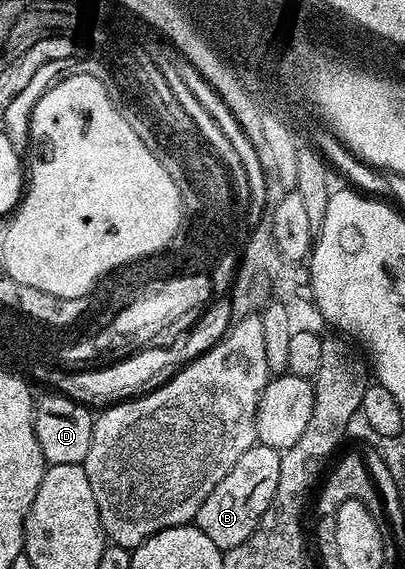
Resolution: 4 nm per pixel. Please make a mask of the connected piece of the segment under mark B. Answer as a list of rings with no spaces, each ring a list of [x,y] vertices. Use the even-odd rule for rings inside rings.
[[[260,442],[254,444],[247,454],[243,454],[243,458],[239,458],[239,462],[235,462],[231,474],[227,474],[227,478],[223,478],[211,494],[207,494],[207,502],[203,502],[197,511],[196,528],[203,530],[203,534],[207,534],[207,538],[211,538],[211,542],[222,550],[247,542],[275,498],[280,461],[281,452],[278,449]]]

